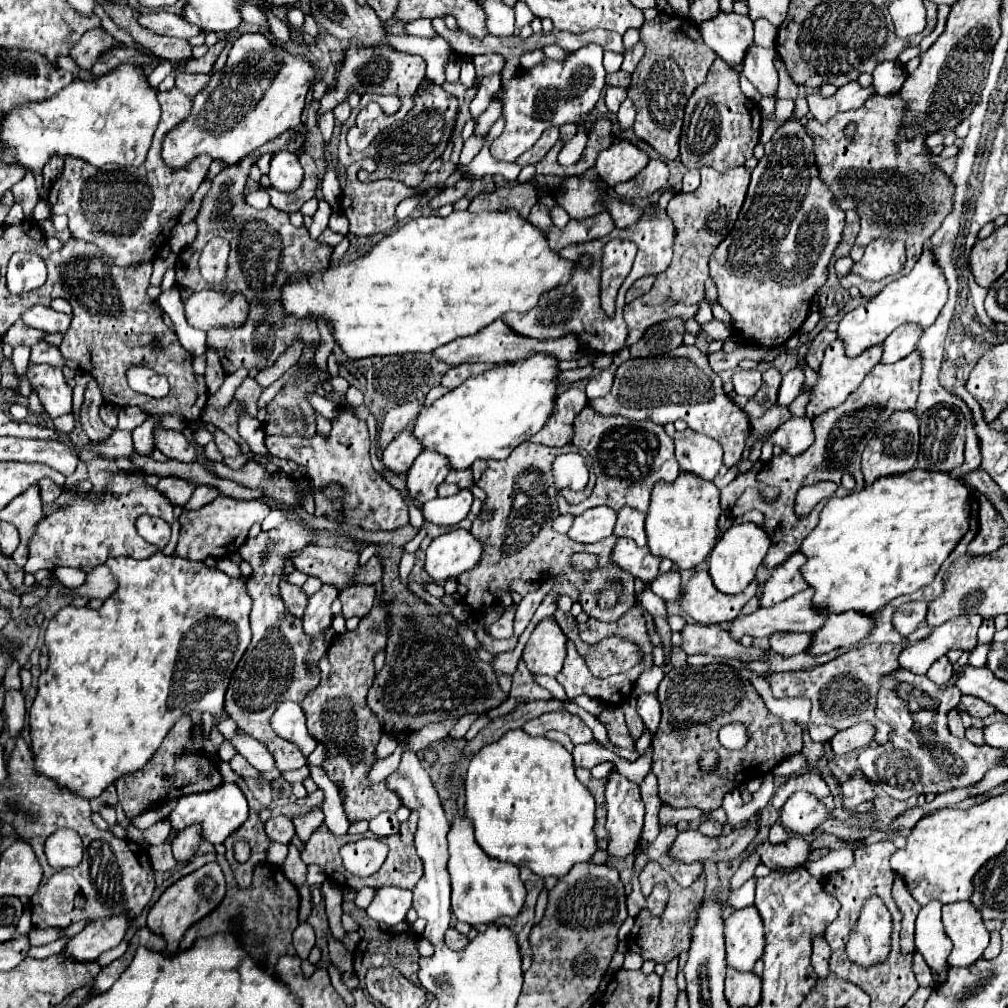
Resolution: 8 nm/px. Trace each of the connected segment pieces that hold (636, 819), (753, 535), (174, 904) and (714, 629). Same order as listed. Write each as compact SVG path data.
M612 770L606 784L606 804L606 830L610 834L608 852L618 858L632 856L644 824L644 802L640 798L638 784L622 778L616 770Z
M734 524L732 528L728 528L710 554L708 572L716 590L720 590L722 594L740 594L756 578L756 570L762 564L766 550L770 548L768 544L770 542L766 538L766 532L758 524Z
M210 862L210 864L202 866L200 870L180 878L178 882L174 882L160 896L160 900L148 912L148 928L154 934L160 934L166 940L166 954L176 954L178 952L178 944L180 944L184 932L190 926L194 926L198 920L208 916L224 900L224 894L226 894L224 874L222 874L222 870L216 862Z
M686 624L682 630L682 644L680 648L686 654L708 654L708 656L722 656L722 658L738 658L742 662L750 662L752 658L762 656L758 648L744 648L740 642L734 642L726 630L718 624L702 626L702 624Z

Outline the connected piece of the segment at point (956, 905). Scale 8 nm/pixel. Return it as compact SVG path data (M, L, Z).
M952 902L942 906L942 924L954 942L948 956L950 966L972 966L988 946L988 930L974 906L966 902Z

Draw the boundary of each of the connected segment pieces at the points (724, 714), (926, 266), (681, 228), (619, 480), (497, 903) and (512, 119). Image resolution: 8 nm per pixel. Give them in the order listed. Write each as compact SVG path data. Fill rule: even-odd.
M714 662L708 666L670 668L664 680L660 682L656 696L662 706L662 720L660 720L658 732L652 738L652 770L658 776L660 800L674 808L694 806L694 808L700 808L704 814L708 814L722 806L722 798L726 792L736 790L742 782L748 782L752 778L762 778L784 758L798 754L802 750L802 728L796 722L782 722L780 718L768 712L768 708L764 706L762 698L758 696L758 692L750 682L750 670L744 664ZM730 722L744 722L748 726L750 742L746 748L726 750L718 742L718 730ZM708 748L714 748L720 754L720 764L714 774L702 774L698 768L698 756L702 750L708 750Z
M926 250L910 274L890 282L878 296L864 300L856 310L842 316L838 326L838 340L844 344L846 356L856 358L864 350L884 342L898 326L902 324L918 324L920 328L928 328L934 318L938 318L942 306L948 298L948 286L942 270L934 264L932 254Z
M706 166L706 168L700 168L700 174L702 174L700 188L694 194L674 196L666 208L676 228L674 254L672 254L670 266L656 276L656 282L650 292L626 304L624 308L624 320L630 330L628 346L638 342L644 330L660 320L666 320L670 316L688 320L696 316L698 302L704 298L704 282L708 278L708 260L714 248L728 236L730 226L734 226L738 212L744 204L744 196L750 184L750 174L746 172L744 166L728 172L718 172Z
M584 408L574 420L574 438L572 444L586 450L596 464L596 488L588 500L578 506L566 504L560 498L560 514L578 516L594 506L608 506L618 512L622 506L630 506L640 512L648 512L650 492L656 482L672 482L678 478L678 462L674 462L674 442L664 432L662 426L650 420L628 420L622 416L604 416L592 408Z
M454 816L452 820L448 832L448 852L448 872L452 878L452 912L458 920L468 924L490 924L498 916L520 914L526 898L526 888L518 876L518 868L486 856L474 840L474 826L470 826L464 816Z
M590 44L570 52L564 60L546 58L532 68L518 70L510 82L494 94L494 100L502 102L502 116L506 118L506 126L490 146L492 156L502 162L514 162L520 154L530 150L542 132L552 124L560 128L566 122L576 126L586 122L604 88L606 70L602 66L602 56L604 50L598 44Z

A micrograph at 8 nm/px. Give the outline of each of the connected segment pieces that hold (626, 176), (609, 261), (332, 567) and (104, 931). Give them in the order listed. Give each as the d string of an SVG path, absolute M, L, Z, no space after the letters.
M622 140L620 144L612 144L608 150L604 150L594 168L598 172L598 178L608 186L616 186L618 182L632 180L644 166L648 164L648 154L638 150L628 140Z
M610 240L604 246L602 274L600 274L600 304L608 318L614 318L616 294L632 268L634 256L636 256L636 244L628 240Z
M314 544L288 552L288 560L292 560L298 572L316 576L324 584L334 584L338 590L350 586L350 578L358 566L358 554L342 548L320 548Z
M122 914L122 918L106 918L102 922L92 922L66 944L66 948L62 950L62 956L72 958L74 962L94 962L94 960L98 960L98 956L102 952L116 948L124 940L124 934L126 934L126 916L124 914Z

